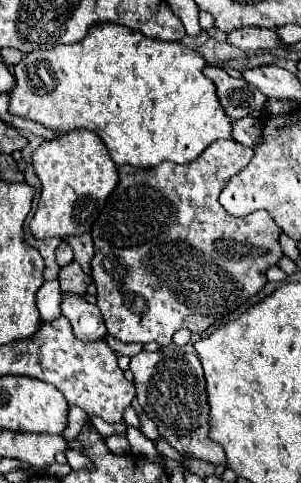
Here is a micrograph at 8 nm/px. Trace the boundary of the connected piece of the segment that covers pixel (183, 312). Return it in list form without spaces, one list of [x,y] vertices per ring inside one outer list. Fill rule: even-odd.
[[[218,140],[190,164],[162,162],[154,168],[118,168],[120,182],[92,226],[92,282],[96,284],[96,306],[102,312],[110,336],[128,344],[156,342],[160,348],[168,346],[180,328],[202,334],[266,284],[266,268],[276,264],[282,256],[278,244],[280,228],[268,212],[234,218],[226,214],[218,202],[218,194],[230,176],[244,170],[252,154],[252,148],[234,140]]]

